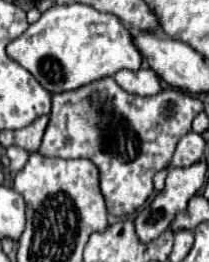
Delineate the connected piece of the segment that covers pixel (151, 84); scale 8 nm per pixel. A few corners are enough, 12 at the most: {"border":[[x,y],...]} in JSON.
{"border":[[150,68],[120,70],[114,80],[122,90],[154,96],[162,90]]}

